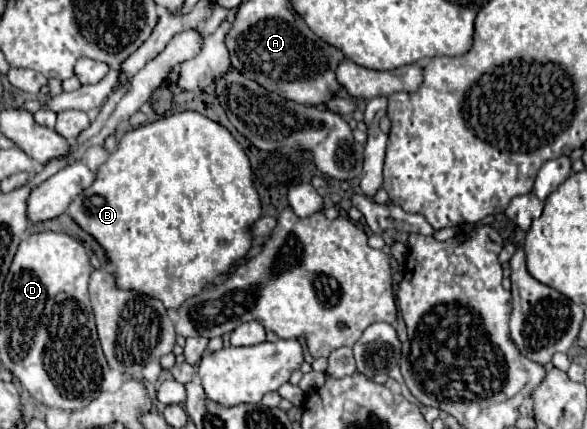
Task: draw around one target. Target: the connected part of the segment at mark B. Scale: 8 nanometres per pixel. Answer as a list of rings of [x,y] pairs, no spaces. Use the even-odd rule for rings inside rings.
[[[179,112],[179,114],[159,118],[153,124],[145,124],[135,130],[129,130],[119,140],[117,150],[113,154],[109,154],[109,158],[103,166],[99,166],[95,182],[89,188],[85,188],[69,204],[67,214],[87,234],[91,234],[101,244],[101,248],[107,254],[109,264],[113,266],[115,286],[119,286],[121,290],[135,290],[139,294],[151,294],[151,298],[159,298],[163,302],[163,306],[167,306],[167,310],[177,310],[187,298],[199,294],[199,290],[203,290],[207,284],[211,284],[219,274],[225,274],[237,258],[247,254],[247,250],[251,248],[251,226],[261,216],[261,202],[253,188],[253,172],[249,166],[249,158],[245,156],[245,152],[237,144],[237,140],[229,134],[229,130],[225,130],[221,124],[201,116],[199,112]]]

